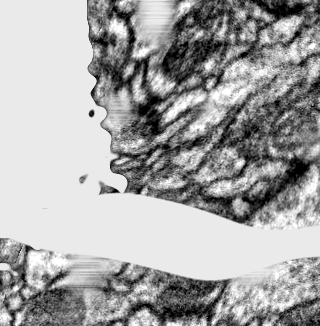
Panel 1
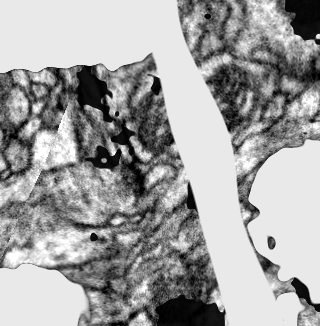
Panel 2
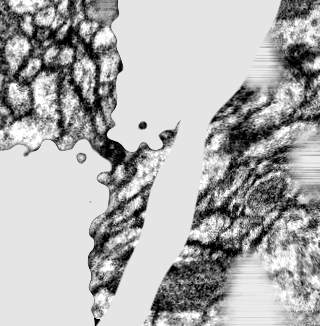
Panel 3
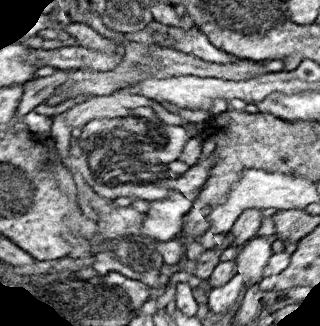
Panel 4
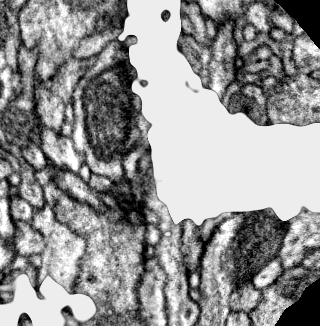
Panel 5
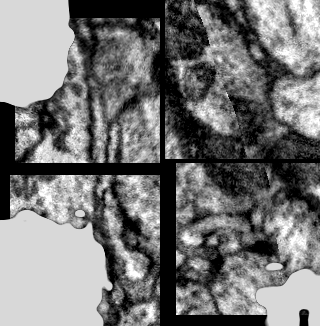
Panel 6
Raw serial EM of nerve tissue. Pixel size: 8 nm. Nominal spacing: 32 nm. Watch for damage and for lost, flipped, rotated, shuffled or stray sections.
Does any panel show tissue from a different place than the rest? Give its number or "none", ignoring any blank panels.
6

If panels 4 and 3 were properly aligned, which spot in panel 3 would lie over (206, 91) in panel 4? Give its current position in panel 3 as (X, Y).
(134, 178)

